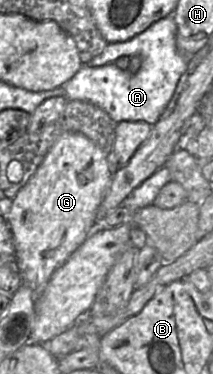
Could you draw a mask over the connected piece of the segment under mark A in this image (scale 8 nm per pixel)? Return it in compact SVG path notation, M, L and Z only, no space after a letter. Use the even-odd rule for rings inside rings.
M167 16L146 30L124 42L108 43L103 52L61 85L68 100L87 101L103 109L118 122L145 121L155 125L170 102L178 82L187 70L189 58L177 46L177 25L173 16ZM139 55L142 64L137 73L121 70L114 63L121 56Z

